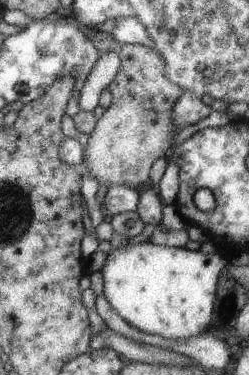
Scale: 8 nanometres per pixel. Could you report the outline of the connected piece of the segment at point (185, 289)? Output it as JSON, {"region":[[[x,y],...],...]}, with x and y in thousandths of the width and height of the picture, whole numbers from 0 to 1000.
{"region":[[[606,643],[542,653],[490,648],[426,683],[402,720],[422,747],[418,787],[498,853],[582,888],[643,893],[671,904],[751,904],[819,891],[819,880],[851,859],[876,747],[908,693],[888,664],[863,675],[811,677],[787,664],[763,669],[735,659],[627,653]]]}

